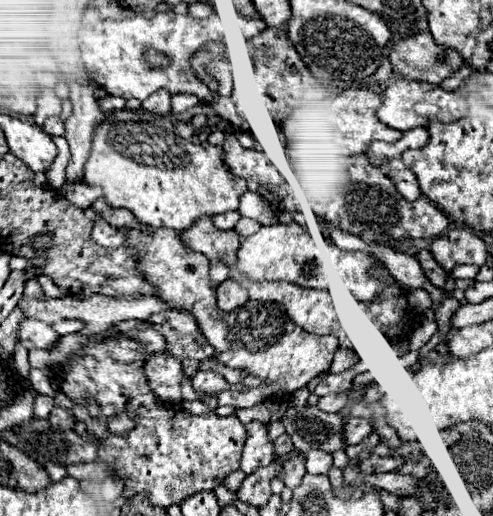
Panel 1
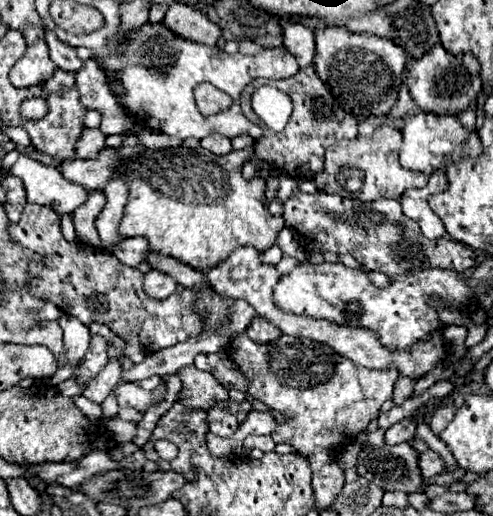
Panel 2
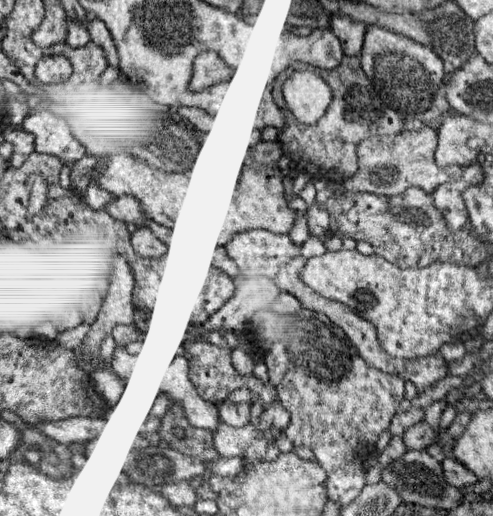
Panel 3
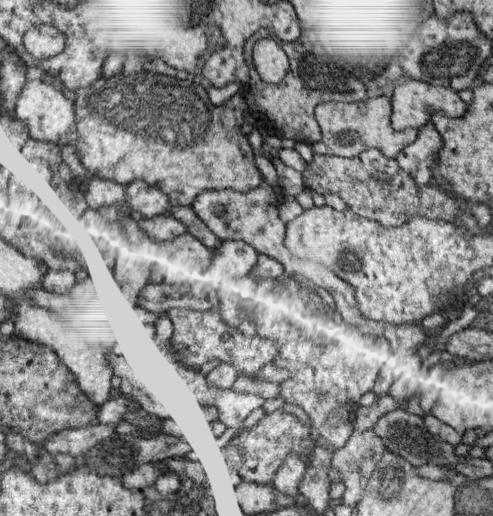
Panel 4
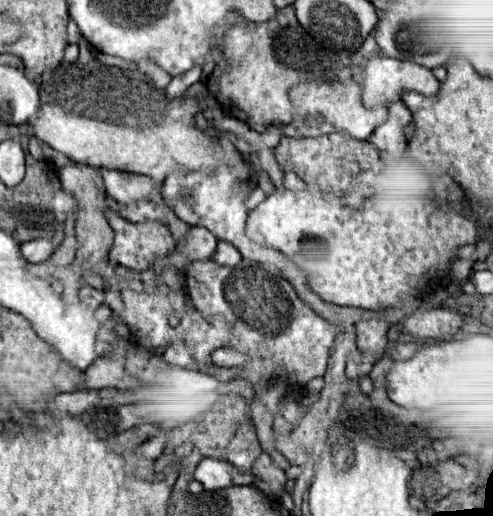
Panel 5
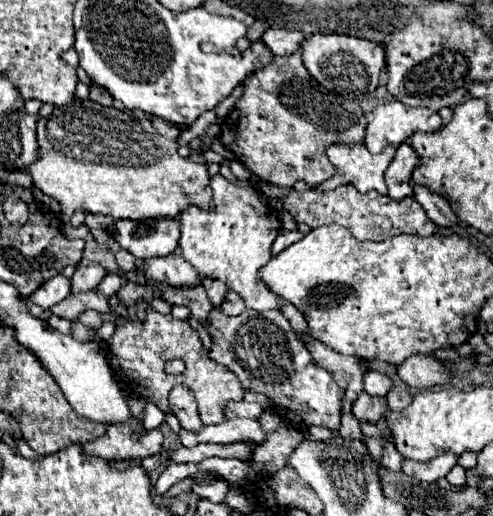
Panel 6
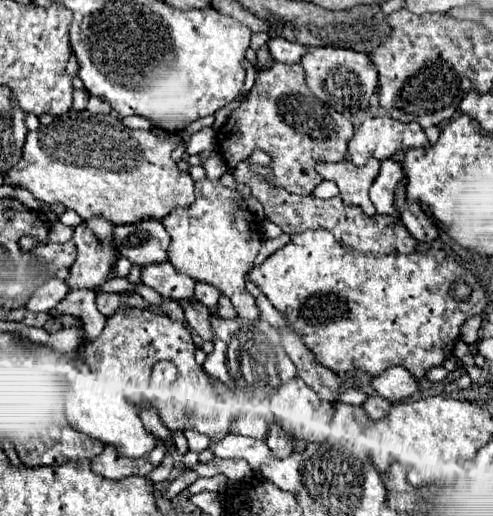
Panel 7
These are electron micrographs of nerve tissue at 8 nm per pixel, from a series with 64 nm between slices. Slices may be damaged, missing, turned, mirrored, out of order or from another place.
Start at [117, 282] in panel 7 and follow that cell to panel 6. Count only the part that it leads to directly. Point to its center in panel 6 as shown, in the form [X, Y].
[114, 283]

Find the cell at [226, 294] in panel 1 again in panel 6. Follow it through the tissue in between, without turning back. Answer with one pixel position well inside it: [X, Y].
[232, 305]

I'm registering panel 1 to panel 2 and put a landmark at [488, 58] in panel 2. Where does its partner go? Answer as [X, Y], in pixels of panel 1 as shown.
[474, 40]

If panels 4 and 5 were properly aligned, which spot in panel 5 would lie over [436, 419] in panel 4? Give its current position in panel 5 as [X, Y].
[390, 401]

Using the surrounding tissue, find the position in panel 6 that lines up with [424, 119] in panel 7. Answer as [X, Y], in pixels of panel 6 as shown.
[434, 100]

